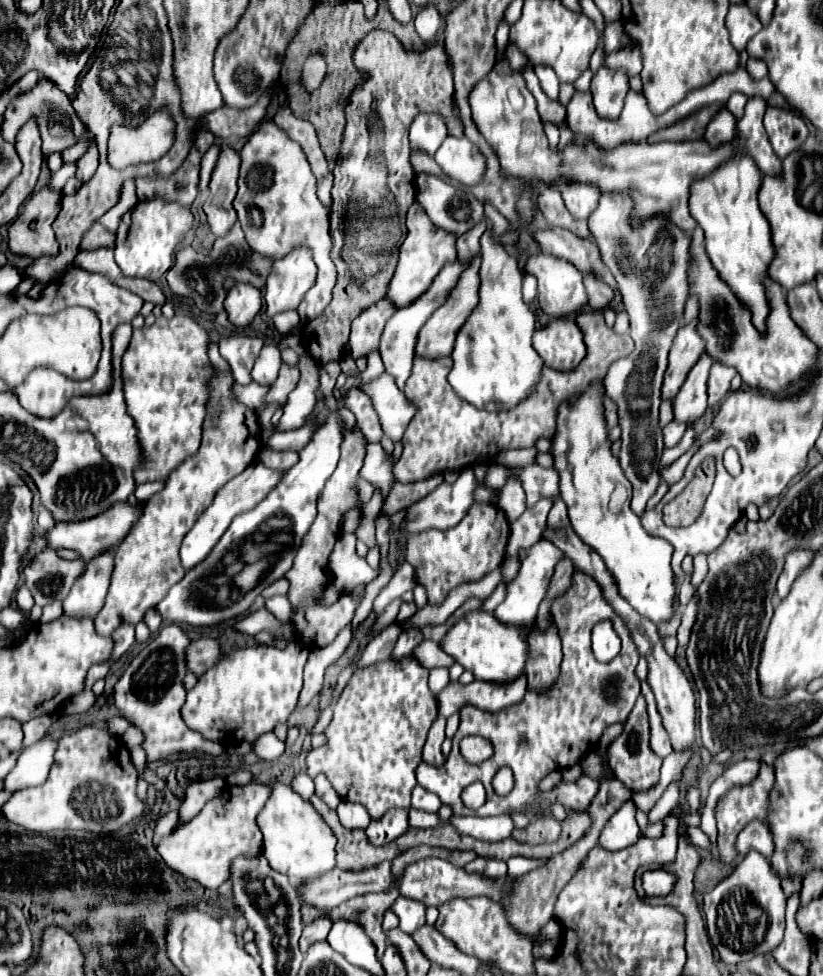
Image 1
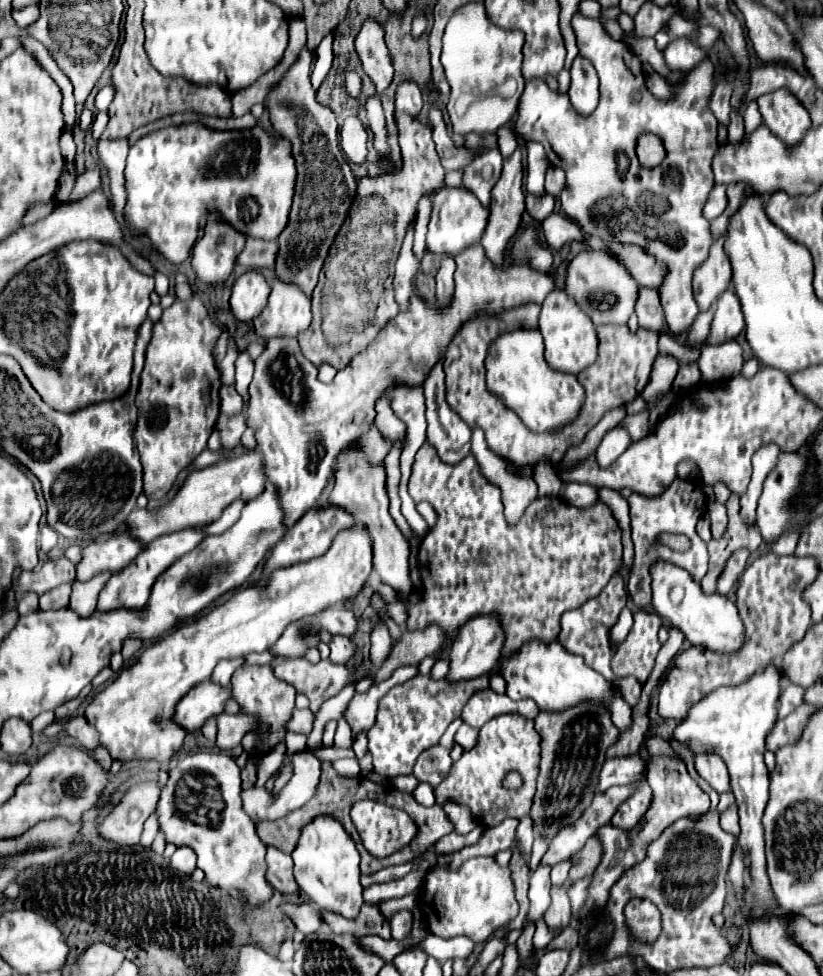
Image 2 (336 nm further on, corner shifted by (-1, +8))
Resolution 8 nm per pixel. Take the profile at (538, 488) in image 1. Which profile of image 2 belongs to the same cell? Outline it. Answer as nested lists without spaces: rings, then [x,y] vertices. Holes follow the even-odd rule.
[[[571,482],[565,486],[565,500],[577,508],[589,508],[599,502],[599,488],[593,484]]]

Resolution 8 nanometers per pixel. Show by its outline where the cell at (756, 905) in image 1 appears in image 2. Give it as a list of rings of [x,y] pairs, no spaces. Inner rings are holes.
[[[767,666],[767,670],[763,670],[759,676],[753,676],[745,684],[717,688],[701,702],[691,706],[687,718],[673,730],[673,738],[679,744],[685,744],[693,754],[713,752],[725,760],[731,774],[731,790],[735,794],[741,818],[739,846],[747,848],[751,858],[751,886],[745,892],[741,910],[745,912],[745,916],[751,914],[759,916],[765,912],[773,912],[783,920],[783,924],[787,924],[793,916],[787,916],[787,912],[783,912],[777,906],[773,892],[769,888],[769,878],[765,870],[767,866],[765,866],[763,826],[761,826],[761,816],[769,798],[769,776],[767,776],[769,772],[763,764],[765,736],[777,720],[779,694],[781,694],[781,672],[777,666]]]

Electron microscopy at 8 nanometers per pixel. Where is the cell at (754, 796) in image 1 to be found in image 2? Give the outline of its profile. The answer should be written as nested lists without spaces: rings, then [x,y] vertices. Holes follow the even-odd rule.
[[[729,806],[723,814],[721,814],[721,828],[729,834],[739,836],[739,816],[737,816],[737,806]]]

